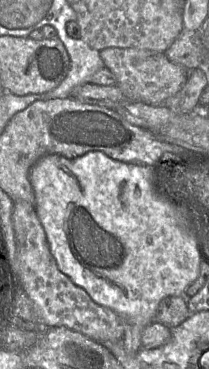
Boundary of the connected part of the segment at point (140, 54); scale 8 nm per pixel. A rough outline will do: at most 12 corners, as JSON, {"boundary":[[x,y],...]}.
{"boundary":[[110,47],[100,57],[131,102],[162,105],[189,70],[164,52]]}

